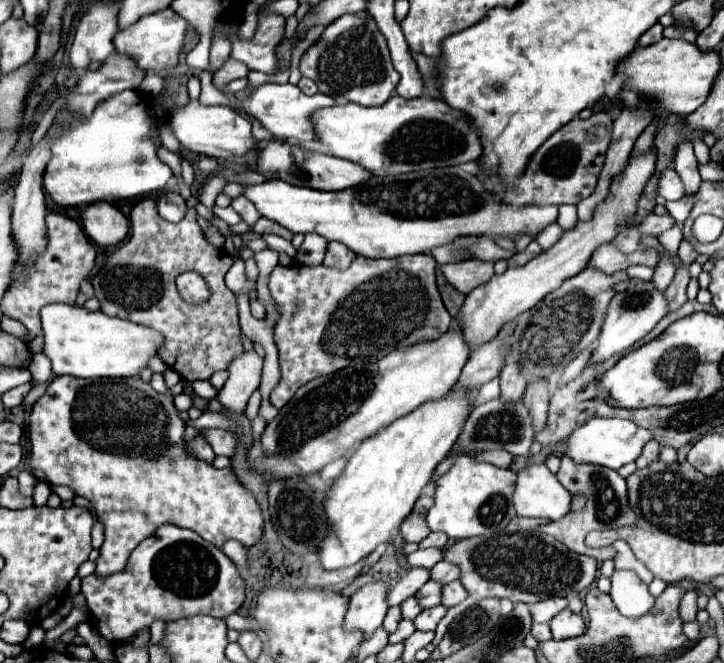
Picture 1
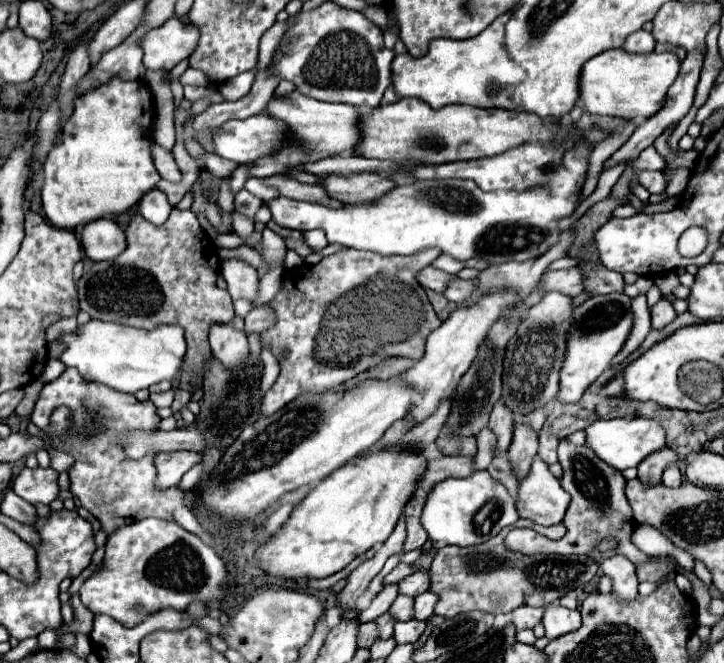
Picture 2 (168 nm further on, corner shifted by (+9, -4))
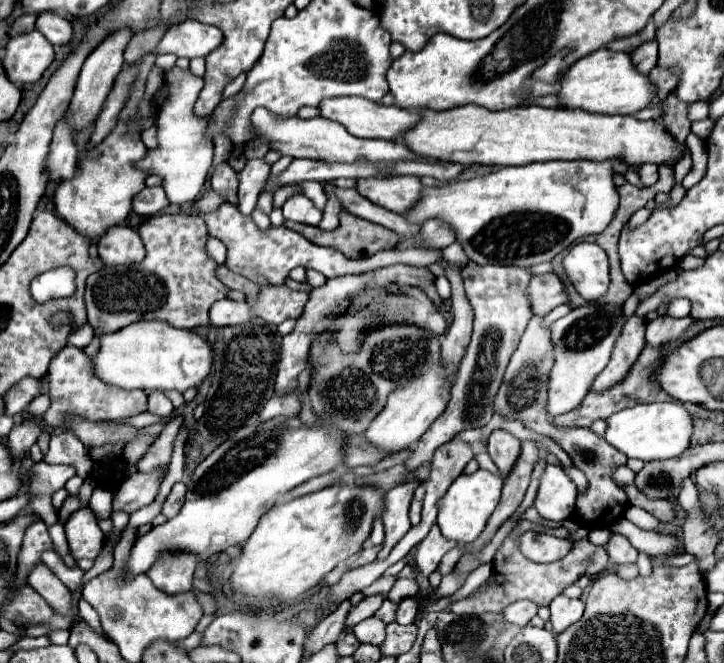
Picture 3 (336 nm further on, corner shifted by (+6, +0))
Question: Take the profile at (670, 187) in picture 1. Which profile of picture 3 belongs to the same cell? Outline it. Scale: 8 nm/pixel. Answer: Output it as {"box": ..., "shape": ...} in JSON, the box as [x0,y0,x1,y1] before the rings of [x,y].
{"box":[637,164,657,186],"shape":[[[643,164],[643,166],[637,170],[637,174],[641,176],[641,182],[643,182],[645,186],[651,186],[651,184],[657,182],[657,166],[655,166],[655,164]]]}

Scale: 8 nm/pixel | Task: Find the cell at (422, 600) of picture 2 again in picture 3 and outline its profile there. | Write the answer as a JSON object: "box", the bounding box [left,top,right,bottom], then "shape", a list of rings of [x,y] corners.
{"box":[397,596,421,624],"shape":[[[419,596],[405,598],[397,610],[397,622],[399,624],[413,624],[417,620],[419,610],[421,610],[421,598]]]}

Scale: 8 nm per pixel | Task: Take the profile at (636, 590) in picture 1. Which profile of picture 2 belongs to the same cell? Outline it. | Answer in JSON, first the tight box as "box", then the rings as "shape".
{"box":[600,554,638,602],"shape":[[[616,554],[612,558],[602,560],[600,564],[602,572],[612,578],[612,592],[622,600],[630,602],[638,596],[638,578],[636,578],[636,566],[622,554]]]}

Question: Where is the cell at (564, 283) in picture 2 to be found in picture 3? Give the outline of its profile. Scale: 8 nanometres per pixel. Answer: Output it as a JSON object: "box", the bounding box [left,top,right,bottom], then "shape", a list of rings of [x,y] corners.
{"box":[527,272,567,316],"shape":[[[553,272],[533,276],[527,292],[531,298],[533,314],[539,316],[545,316],[559,304],[567,302],[567,292],[563,292],[563,280]]]}

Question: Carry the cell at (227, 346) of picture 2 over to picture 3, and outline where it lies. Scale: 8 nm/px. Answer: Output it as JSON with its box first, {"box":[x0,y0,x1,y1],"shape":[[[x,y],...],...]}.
{"box":[211,300,251,328],"shape":[[[219,300],[211,306],[211,324],[215,328],[225,328],[225,326],[243,326],[251,320],[251,312],[245,302],[235,302],[235,300]]]}

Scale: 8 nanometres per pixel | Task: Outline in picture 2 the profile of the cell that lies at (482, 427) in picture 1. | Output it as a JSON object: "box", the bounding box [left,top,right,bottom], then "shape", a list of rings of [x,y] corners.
{"box":[472,428,496,470],"shape":[[[484,428],[480,434],[476,434],[476,440],[478,440],[478,454],[474,456],[472,464],[474,464],[476,470],[486,470],[488,464],[492,462],[492,458],[494,458],[496,436],[488,428]]]}

